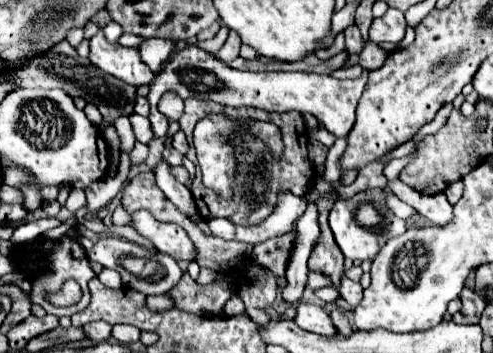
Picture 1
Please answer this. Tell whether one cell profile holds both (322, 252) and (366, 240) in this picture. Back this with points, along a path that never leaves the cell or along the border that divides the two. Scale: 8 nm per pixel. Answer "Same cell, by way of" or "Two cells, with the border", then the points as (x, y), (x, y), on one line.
Two cells, with the border (335, 202), (329, 213), (328, 222), (333, 232), (334, 240), (337, 242), (339, 249), (341, 249), (344, 258)

